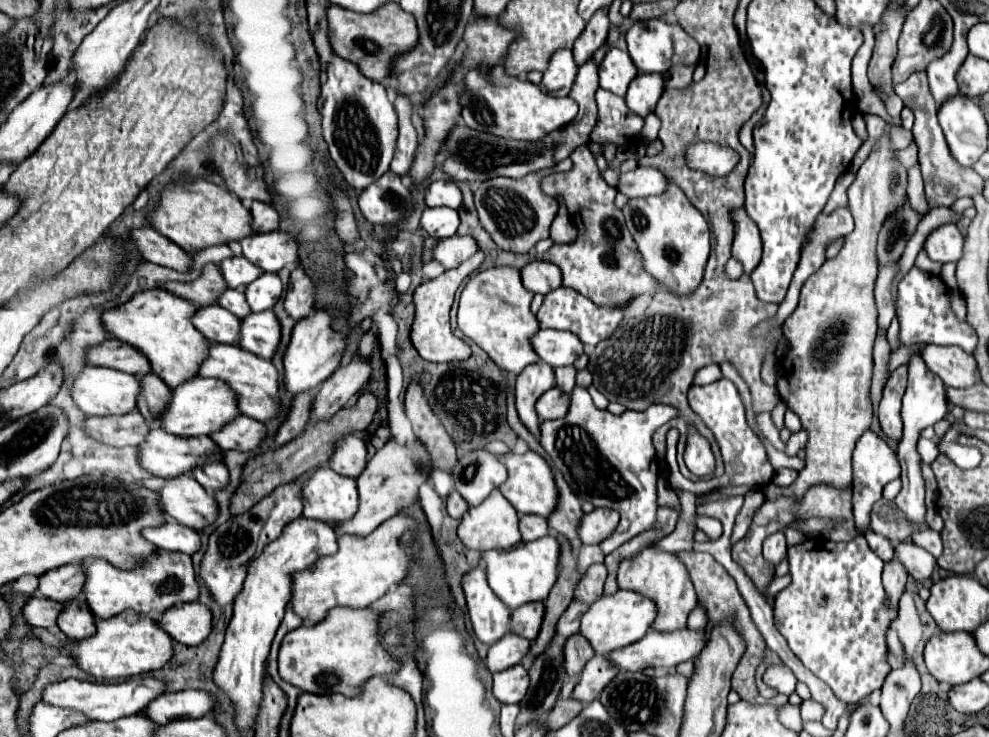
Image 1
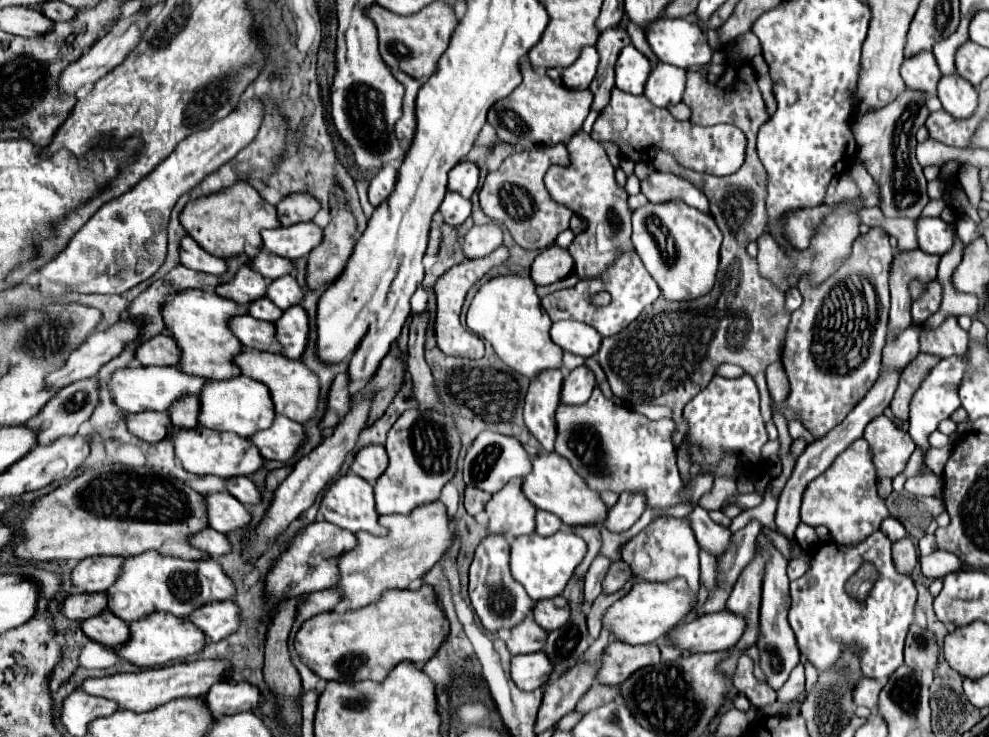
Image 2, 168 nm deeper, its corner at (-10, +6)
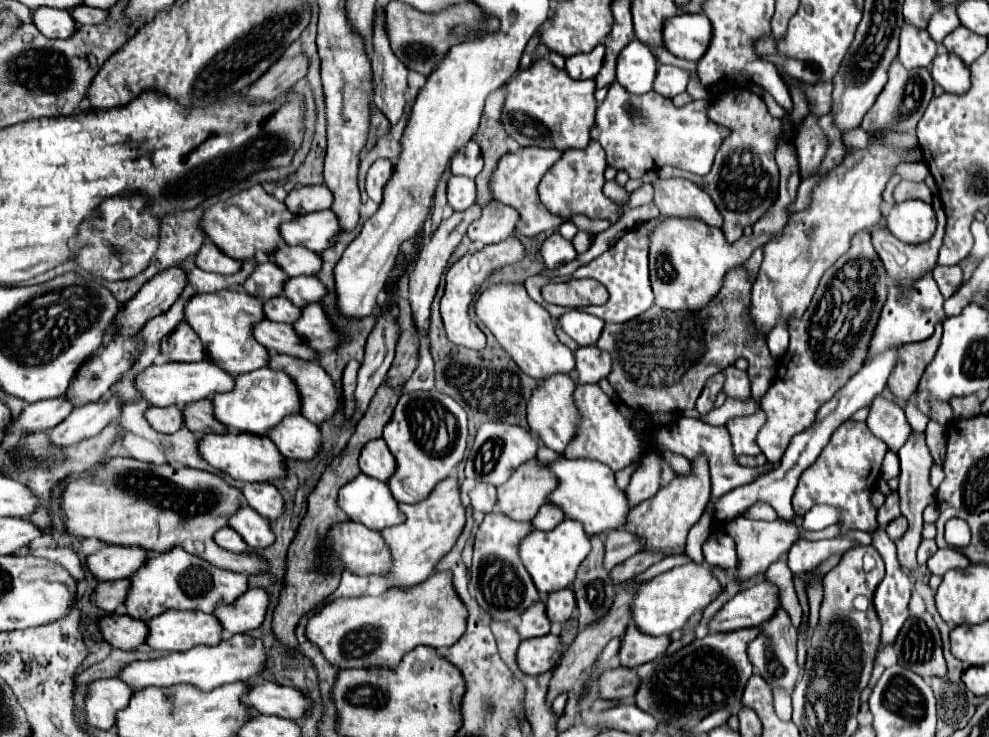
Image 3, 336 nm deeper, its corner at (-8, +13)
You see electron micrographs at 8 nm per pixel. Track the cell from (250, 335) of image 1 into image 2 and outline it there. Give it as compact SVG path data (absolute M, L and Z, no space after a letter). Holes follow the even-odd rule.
M290 306L284 310L282 318L276 322L276 338L282 344L282 354L300 360L308 344L310 320L302 306Z

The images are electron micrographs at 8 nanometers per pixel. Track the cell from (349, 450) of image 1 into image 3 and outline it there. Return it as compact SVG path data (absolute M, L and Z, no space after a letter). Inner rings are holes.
M374 439L364 445L360 453L360 471L364 475L370 475L380 481L388 481L394 469L396 469L396 461L382 439Z

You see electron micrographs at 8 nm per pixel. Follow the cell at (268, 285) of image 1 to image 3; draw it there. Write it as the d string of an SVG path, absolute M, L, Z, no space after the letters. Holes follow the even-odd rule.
M300 275L300 277L290 277L284 283L284 291L282 291L296 307L304 307L308 303L320 301L326 295L324 285L312 277L312 275Z

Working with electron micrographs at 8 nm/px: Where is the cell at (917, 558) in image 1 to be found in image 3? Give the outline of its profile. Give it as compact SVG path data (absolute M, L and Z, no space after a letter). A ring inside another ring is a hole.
M946 547L946 549L938 549L930 559L928 559L928 569L932 575L944 575L950 569L964 569L970 565L968 557L964 553L960 553L958 549Z

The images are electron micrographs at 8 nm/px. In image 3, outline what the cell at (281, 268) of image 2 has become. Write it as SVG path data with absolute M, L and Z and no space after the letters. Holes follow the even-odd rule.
M280 245L274 253L272 253L272 261L286 271L290 277L296 275L314 275L318 273L322 259L320 255L308 251L308 249L300 249L300 247L290 247L290 245Z

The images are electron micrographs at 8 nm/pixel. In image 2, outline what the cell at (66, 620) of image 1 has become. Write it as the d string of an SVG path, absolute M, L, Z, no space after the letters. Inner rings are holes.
M102 612L102 616L92 616L82 622L82 630L88 638L108 648L118 648L118 644L126 644L130 640L130 628L124 620L118 620L112 612Z

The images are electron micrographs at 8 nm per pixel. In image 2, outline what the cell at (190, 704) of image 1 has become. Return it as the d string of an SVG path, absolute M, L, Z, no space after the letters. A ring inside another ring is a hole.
M218 682L206 694L206 702L214 716L228 716L254 710L260 704L260 692L248 682Z

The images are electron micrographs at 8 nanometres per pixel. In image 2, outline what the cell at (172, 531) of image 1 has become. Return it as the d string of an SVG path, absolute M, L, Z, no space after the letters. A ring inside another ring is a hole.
M206 528L206 530L198 532L196 536L190 538L190 542L196 548L208 552L212 558L218 558L218 556L224 556L224 554L230 554L232 552L232 544L230 544L228 536L216 532L212 528Z

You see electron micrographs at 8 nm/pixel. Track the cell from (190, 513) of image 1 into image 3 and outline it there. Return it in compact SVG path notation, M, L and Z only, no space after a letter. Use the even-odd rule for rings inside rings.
M242 503L240 509L228 519L228 525L240 533L250 547L268 547L274 543L274 533L270 531L268 519L264 519L246 503Z

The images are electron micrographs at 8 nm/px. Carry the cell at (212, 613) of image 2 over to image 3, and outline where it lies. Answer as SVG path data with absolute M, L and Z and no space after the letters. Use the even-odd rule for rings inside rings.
M248 589L244 597L238 597L232 605L216 605L214 617L228 633L246 633L260 627L266 615L266 607L268 593L264 589Z

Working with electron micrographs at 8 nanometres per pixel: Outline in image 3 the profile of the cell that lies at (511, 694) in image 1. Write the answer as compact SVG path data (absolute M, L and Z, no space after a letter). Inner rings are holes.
M544 635L538 639L524 639L516 653L516 663L526 675L542 675L552 671L562 655L562 643L556 635Z

